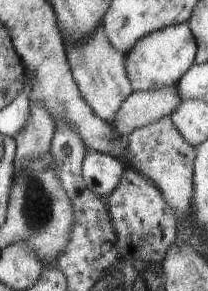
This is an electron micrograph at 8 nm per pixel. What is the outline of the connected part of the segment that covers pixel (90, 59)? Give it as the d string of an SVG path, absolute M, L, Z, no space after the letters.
M100 23L100 27L96 27L96 31L88 39L84 39L78 45L70 45L64 39L64 35L61 36L70 71L82 99L88 103L88 107L94 111L96 117L112 123L116 119L116 113L121 109L122 103L133 92L130 81L126 77L125 56L110 45L110 41L104 35L102 23Z

